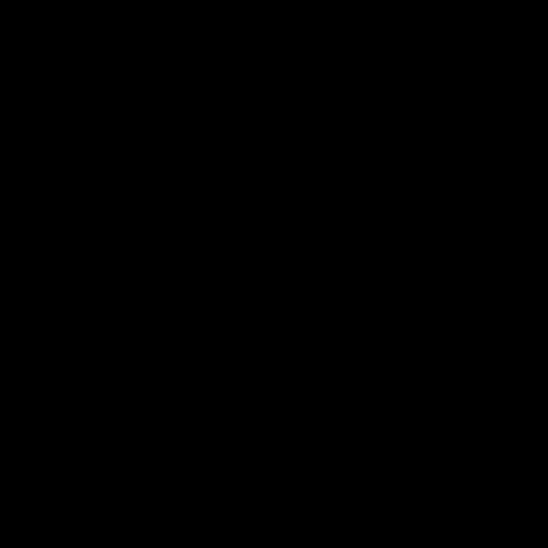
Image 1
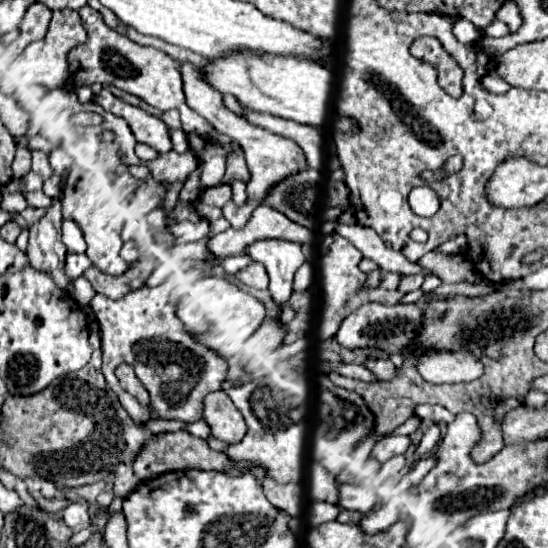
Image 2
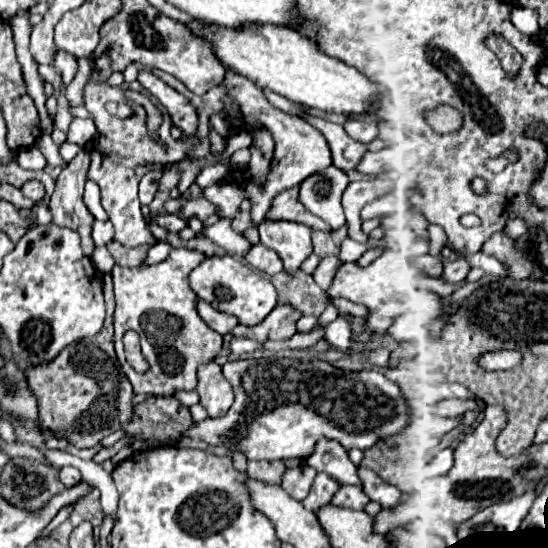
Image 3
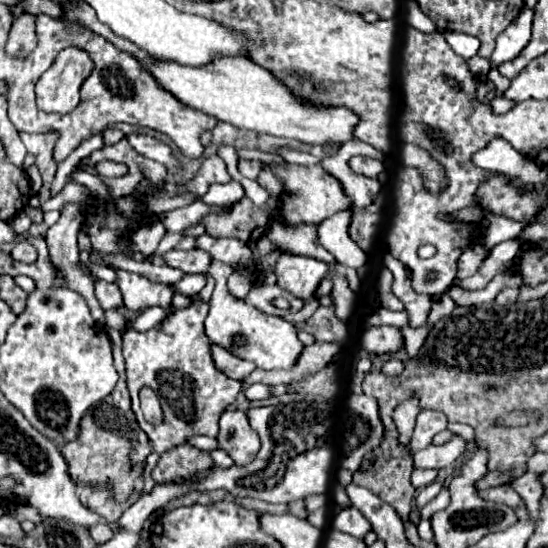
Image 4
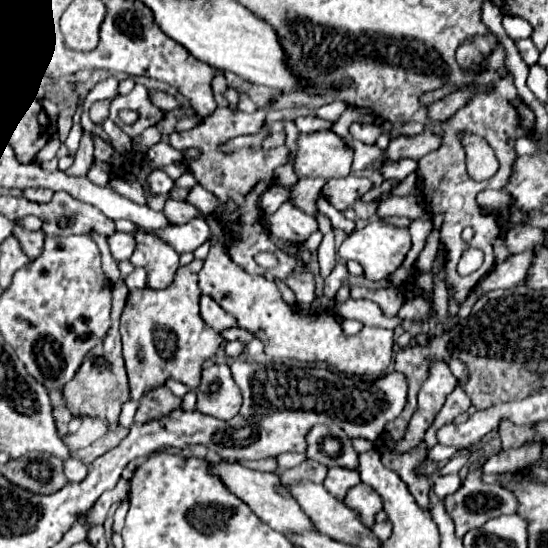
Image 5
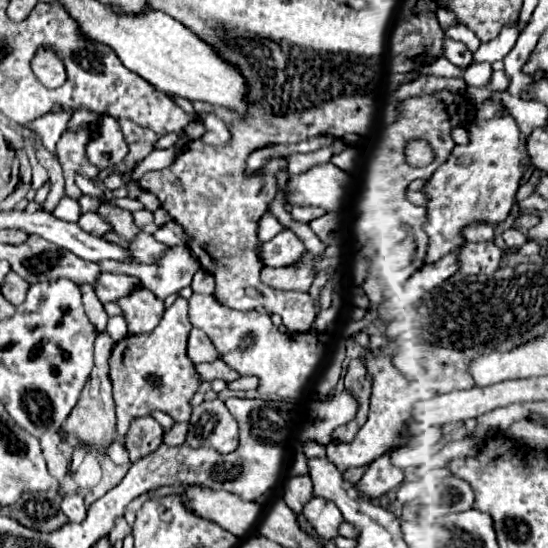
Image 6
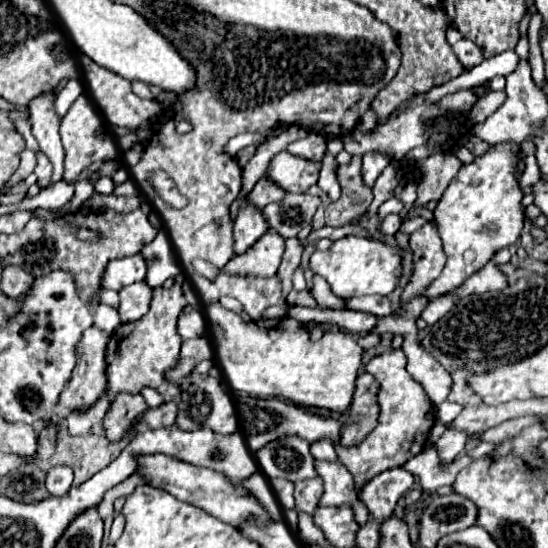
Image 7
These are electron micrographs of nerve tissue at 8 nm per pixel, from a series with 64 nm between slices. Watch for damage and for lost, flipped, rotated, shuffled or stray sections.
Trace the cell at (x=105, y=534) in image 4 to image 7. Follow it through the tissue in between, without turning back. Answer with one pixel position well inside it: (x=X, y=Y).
(x=60, y=480)

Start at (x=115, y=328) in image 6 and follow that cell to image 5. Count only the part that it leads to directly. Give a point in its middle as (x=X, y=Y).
(x=139, y=278)

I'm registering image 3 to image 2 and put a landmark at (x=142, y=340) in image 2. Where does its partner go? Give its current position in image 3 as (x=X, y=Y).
(x=150, y=309)

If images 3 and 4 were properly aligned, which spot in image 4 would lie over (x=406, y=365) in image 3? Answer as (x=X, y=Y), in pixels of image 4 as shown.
(x=378, y=384)

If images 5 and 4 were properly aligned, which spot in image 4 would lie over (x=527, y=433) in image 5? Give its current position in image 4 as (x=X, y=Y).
(x=509, y=446)

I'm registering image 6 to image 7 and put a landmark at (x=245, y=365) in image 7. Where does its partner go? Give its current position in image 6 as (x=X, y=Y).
(x=284, y=374)

